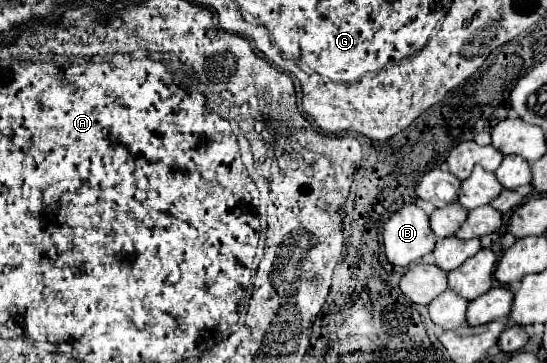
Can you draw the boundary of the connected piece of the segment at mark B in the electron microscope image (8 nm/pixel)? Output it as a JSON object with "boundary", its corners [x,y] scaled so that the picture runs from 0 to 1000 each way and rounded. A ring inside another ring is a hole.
{"boundary":[[[759,562],[737,567],[700,617],[704,705],[722,733],[748,733],[792,694],[795,650],[784,628],[784,595]]]}

